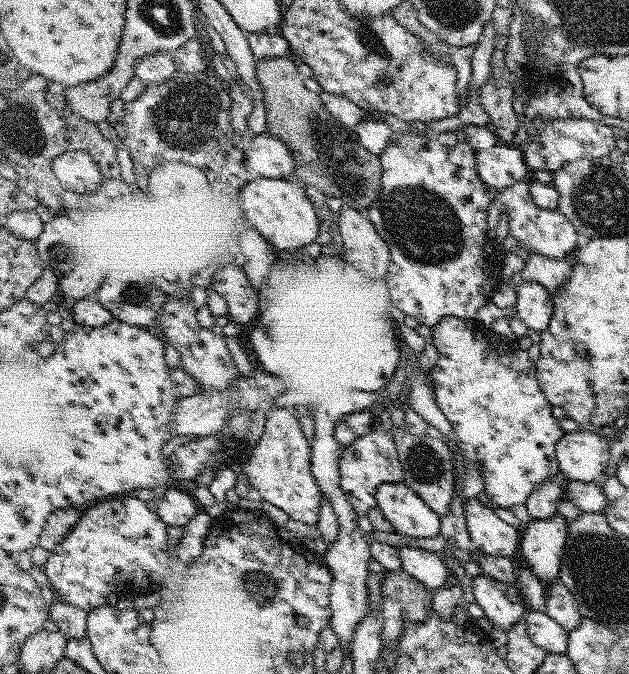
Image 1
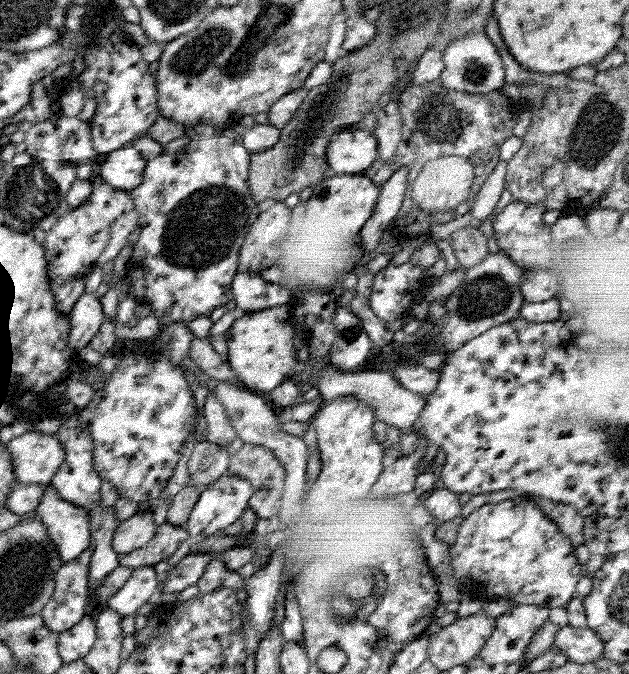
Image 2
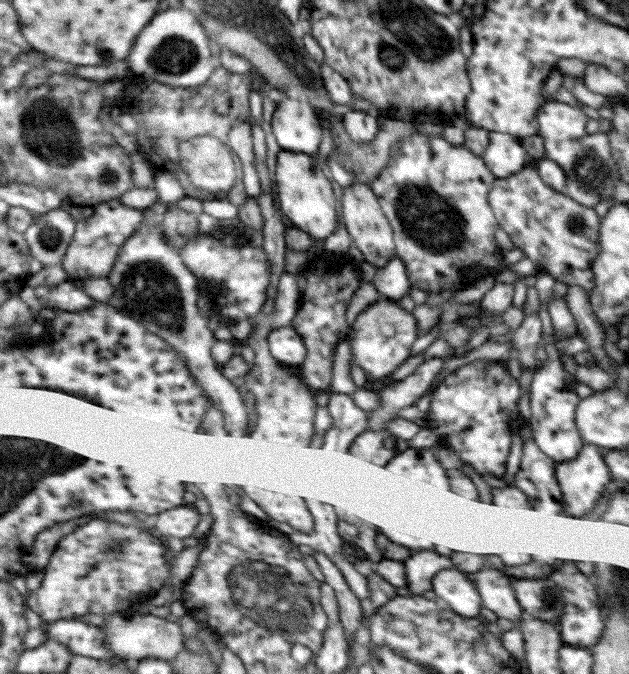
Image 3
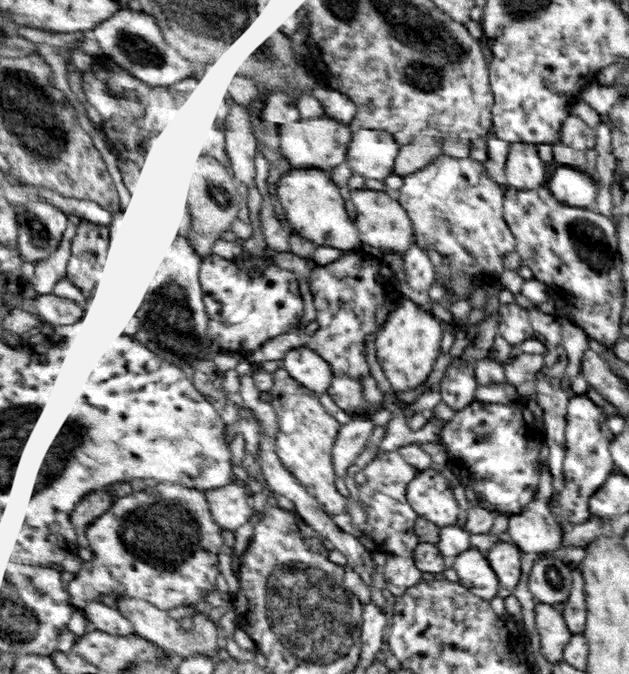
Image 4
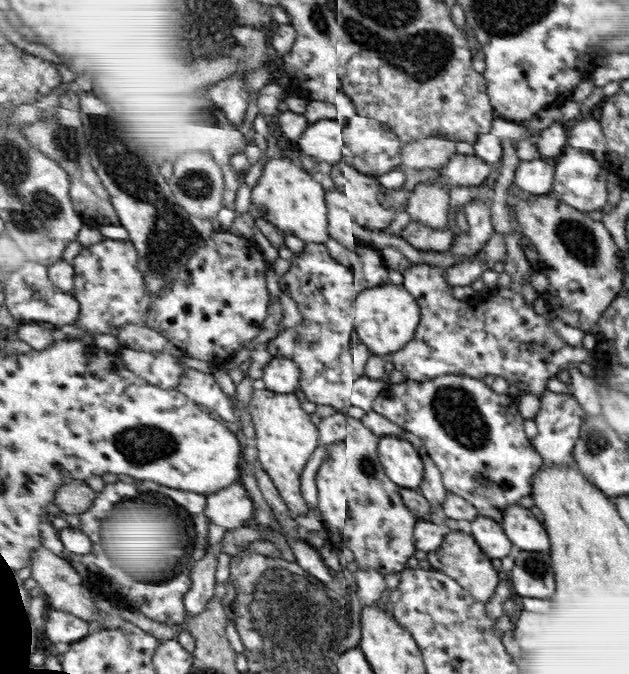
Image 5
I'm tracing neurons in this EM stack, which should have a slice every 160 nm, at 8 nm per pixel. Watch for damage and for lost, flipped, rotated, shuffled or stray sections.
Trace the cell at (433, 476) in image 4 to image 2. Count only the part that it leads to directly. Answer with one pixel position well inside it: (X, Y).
(218, 505)

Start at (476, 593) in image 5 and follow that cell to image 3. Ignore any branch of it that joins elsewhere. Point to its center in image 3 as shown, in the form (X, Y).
(451, 586)

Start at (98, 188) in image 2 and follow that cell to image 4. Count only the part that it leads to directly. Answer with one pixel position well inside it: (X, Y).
(577, 255)

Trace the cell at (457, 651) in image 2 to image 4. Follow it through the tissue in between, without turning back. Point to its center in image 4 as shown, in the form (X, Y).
(153, 624)

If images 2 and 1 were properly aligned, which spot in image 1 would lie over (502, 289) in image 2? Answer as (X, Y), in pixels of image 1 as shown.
(126, 289)

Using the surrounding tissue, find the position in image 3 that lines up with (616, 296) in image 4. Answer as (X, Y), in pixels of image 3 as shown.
(605, 273)

